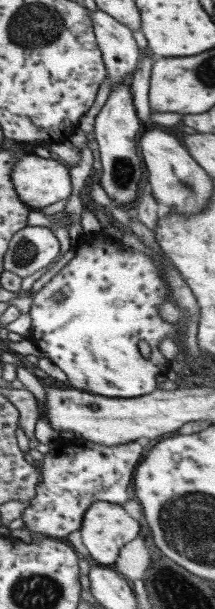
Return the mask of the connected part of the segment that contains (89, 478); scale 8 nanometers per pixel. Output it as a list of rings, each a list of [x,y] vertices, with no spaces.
[[[57,440],[51,442],[47,453],[37,464],[40,481],[35,486],[34,496],[30,499],[29,504],[20,515],[23,526],[28,531],[42,533],[47,538],[65,538],[71,531],[79,529],[83,514],[87,507],[96,501],[106,501],[109,503],[119,504],[120,506],[127,498],[132,496],[131,484],[133,469],[143,458],[143,448],[147,443],[143,441],[130,441],[120,443],[119,445],[99,445],[98,443],[84,440],[81,445],[61,445]]]

